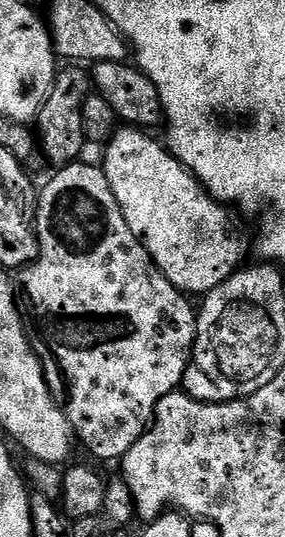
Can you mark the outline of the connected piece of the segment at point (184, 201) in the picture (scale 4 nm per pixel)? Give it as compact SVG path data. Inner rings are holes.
M120 125L111 135L110 142L106 143L104 150L107 151L103 154L101 169L109 180L109 188L113 188L113 196L117 196L117 204L121 204L125 224L129 224L133 236L137 236L137 240L149 252L156 268L184 294L202 296L217 288L217 284L229 280L229 276L244 265L243 253L247 246L243 243L243 234L230 214L232 211L214 198L203 183L175 159L164 143L162 146L147 134L150 133L146 129Z

